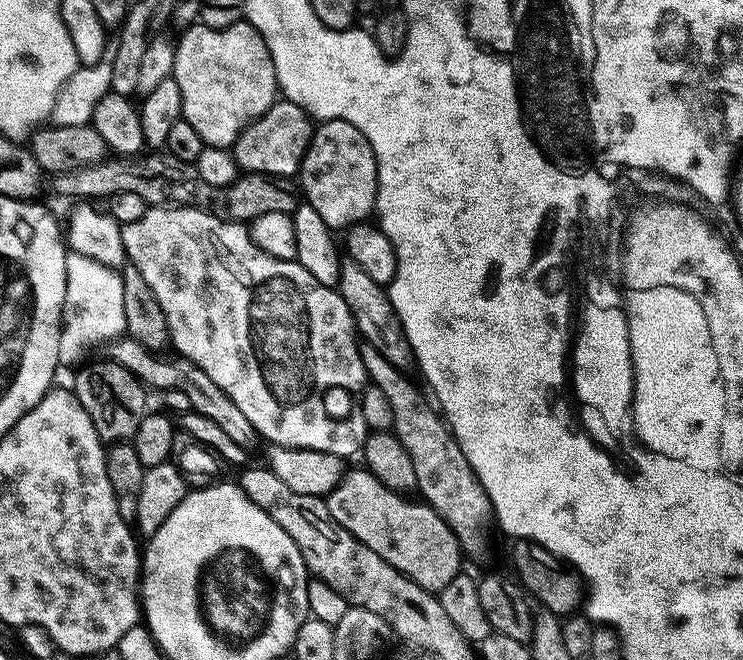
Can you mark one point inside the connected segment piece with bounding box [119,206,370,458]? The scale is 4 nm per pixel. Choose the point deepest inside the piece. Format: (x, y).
(283, 348)

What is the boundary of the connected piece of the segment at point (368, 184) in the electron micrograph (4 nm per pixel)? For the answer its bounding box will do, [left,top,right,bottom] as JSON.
[298,120,378,230]

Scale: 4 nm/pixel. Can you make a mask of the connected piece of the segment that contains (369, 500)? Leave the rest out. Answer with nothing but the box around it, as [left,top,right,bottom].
[326,468,462,594]

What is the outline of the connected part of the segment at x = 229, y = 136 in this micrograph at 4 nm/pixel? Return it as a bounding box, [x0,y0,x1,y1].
[171,22,278,149]

